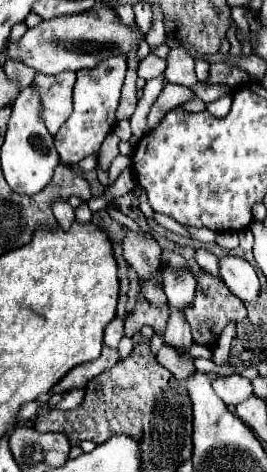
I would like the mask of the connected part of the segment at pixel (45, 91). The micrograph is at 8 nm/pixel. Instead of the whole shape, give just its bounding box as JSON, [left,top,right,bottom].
[35,72,75,134]

